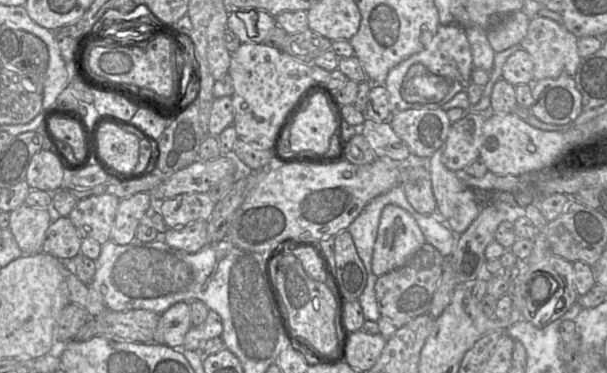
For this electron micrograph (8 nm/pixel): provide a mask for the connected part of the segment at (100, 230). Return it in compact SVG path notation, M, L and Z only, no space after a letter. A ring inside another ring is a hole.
M112 194L89 196L78 200L68 218L82 239L91 238L102 245L111 240L119 201Z

